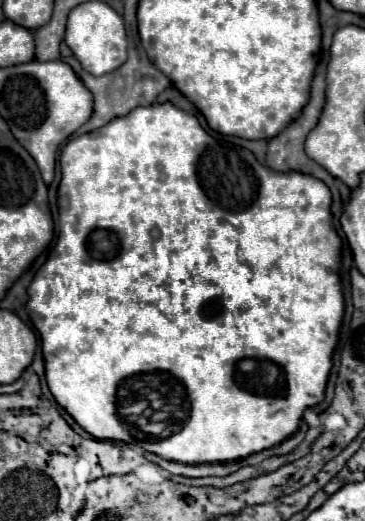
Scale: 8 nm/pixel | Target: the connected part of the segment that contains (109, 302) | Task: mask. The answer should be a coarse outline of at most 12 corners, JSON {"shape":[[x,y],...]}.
{"shape":[[171,102],[61,152],[57,404],[181,464],[291,438],[331,190]]}

